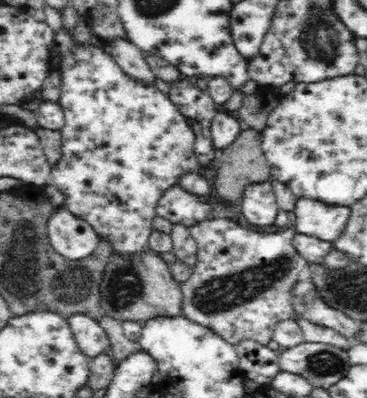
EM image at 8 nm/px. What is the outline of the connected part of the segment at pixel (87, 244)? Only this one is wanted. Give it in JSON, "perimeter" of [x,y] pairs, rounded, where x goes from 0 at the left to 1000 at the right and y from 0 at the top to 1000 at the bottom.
{"perimeter":[[[177,518],[147,525],[131,548],[125,580],[142,621],[188,653],[218,653],[251,641],[272,606],[262,578]]]}

